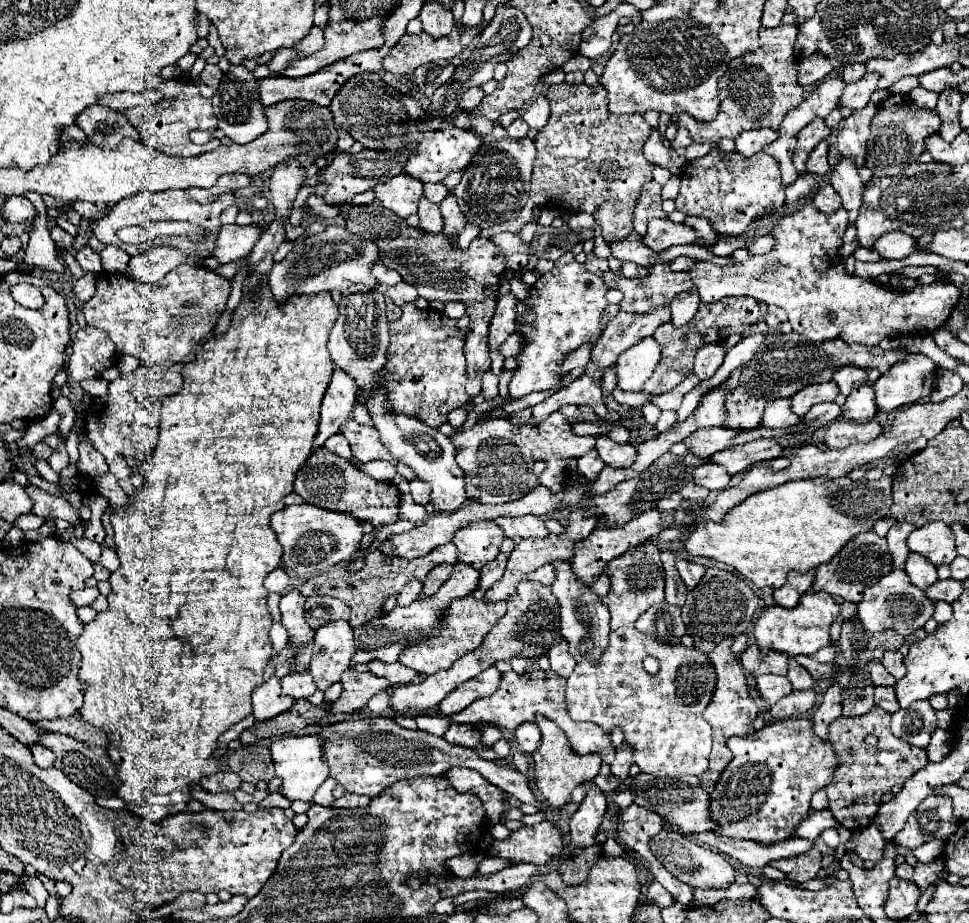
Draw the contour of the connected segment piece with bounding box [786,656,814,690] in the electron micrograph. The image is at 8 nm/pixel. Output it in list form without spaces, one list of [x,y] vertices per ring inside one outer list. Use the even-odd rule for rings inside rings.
[[[792,656],[788,658],[788,674],[786,676],[796,690],[808,690],[814,686],[814,680],[812,680],[812,676],[808,676],[808,670],[804,666],[796,664],[796,660]]]

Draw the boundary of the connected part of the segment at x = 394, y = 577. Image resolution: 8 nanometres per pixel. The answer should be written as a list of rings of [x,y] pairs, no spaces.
[[[384,540],[376,550],[372,550],[364,558],[364,568],[362,570],[352,572],[352,570],[348,570],[344,566],[334,566],[324,574],[318,574],[318,576],[306,580],[300,586],[300,592],[304,596],[332,596],[332,598],[342,600],[352,610],[348,622],[350,622],[352,628],[356,628],[356,626],[372,620],[372,618],[380,618],[380,616],[390,612],[396,606],[396,596],[404,588],[404,584],[408,584],[410,580],[424,582],[426,574],[434,566],[438,566],[442,562],[454,564],[458,560],[456,558],[458,550],[456,550],[456,546],[452,542],[446,544],[446,546],[434,548],[428,556],[422,556],[422,558],[416,558],[416,560],[392,560],[392,564],[384,564],[384,556],[388,556],[388,552],[392,552],[392,544],[388,544],[388,540]]]

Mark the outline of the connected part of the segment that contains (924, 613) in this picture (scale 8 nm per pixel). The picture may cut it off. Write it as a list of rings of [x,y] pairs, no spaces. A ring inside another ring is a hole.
[[[892,570],[884,574],[874,586],[864,590],[864,598],[858,604],[858,620],[866,632],[884,632],[894,628],[900,636],[912,636],[916,630],[924,628],[926,620],[934,614],[934,602],[924,596],[920,588],[916,588],[904,570]]]

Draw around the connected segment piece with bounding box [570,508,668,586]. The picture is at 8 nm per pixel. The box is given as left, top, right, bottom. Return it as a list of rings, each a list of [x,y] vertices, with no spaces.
[[[654,508],[654,510],[646,510],[644,514],[632,518],[626,526],[620,526],[620,528],[596,528],[596,530],[592,530],[586,540],[582,540],[580,544],[576,544],[574,558],[570,560],[572,570],[576,572],[578,580],[586,582],[586,586],[590,586],[600,576],[602,568],[610,560],[614,560],[620,554],[628,552],[636,544],[644,544],[648,538],[652,538],[654,534],[658,534],[664,528],[664,524],[666,524],[666,516],[668,516],[668,512],[660,512],[660,510]]]

